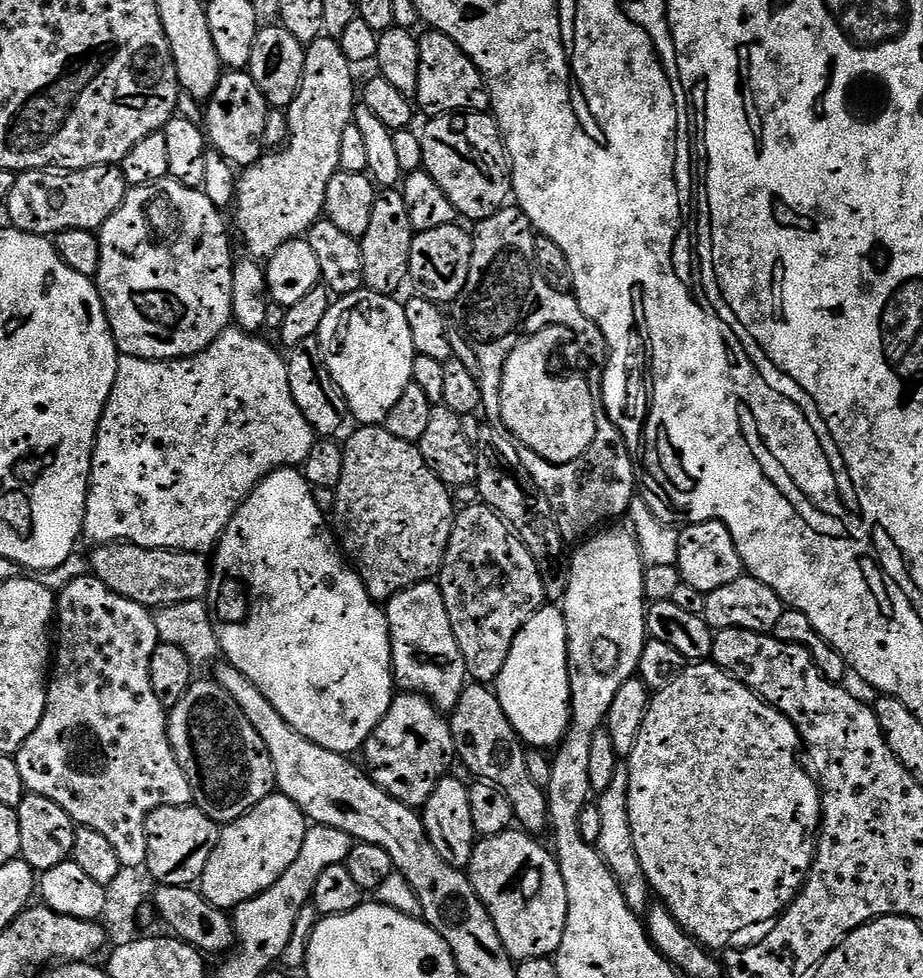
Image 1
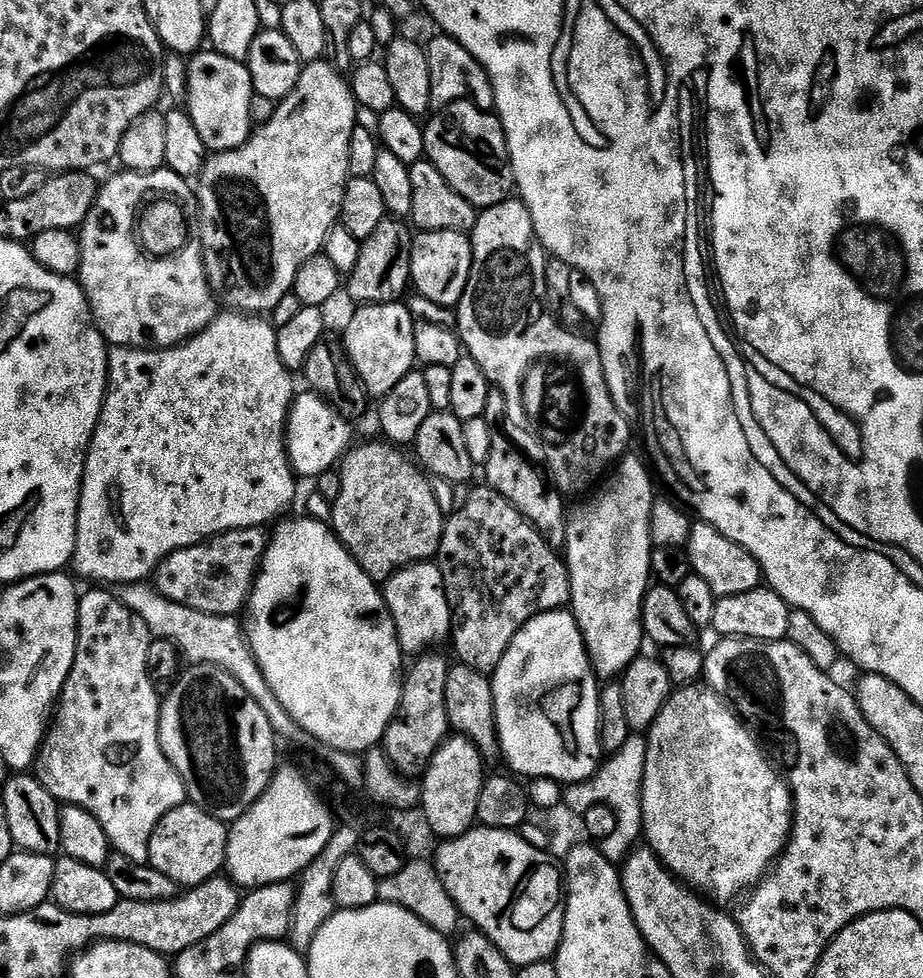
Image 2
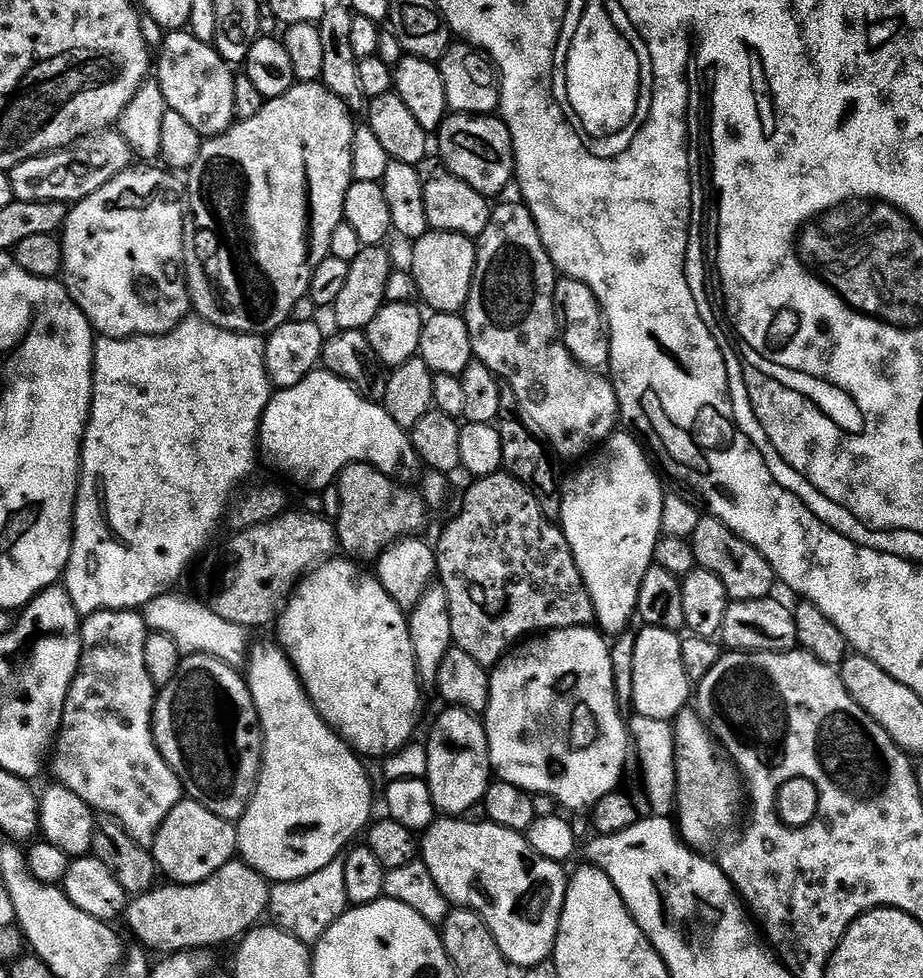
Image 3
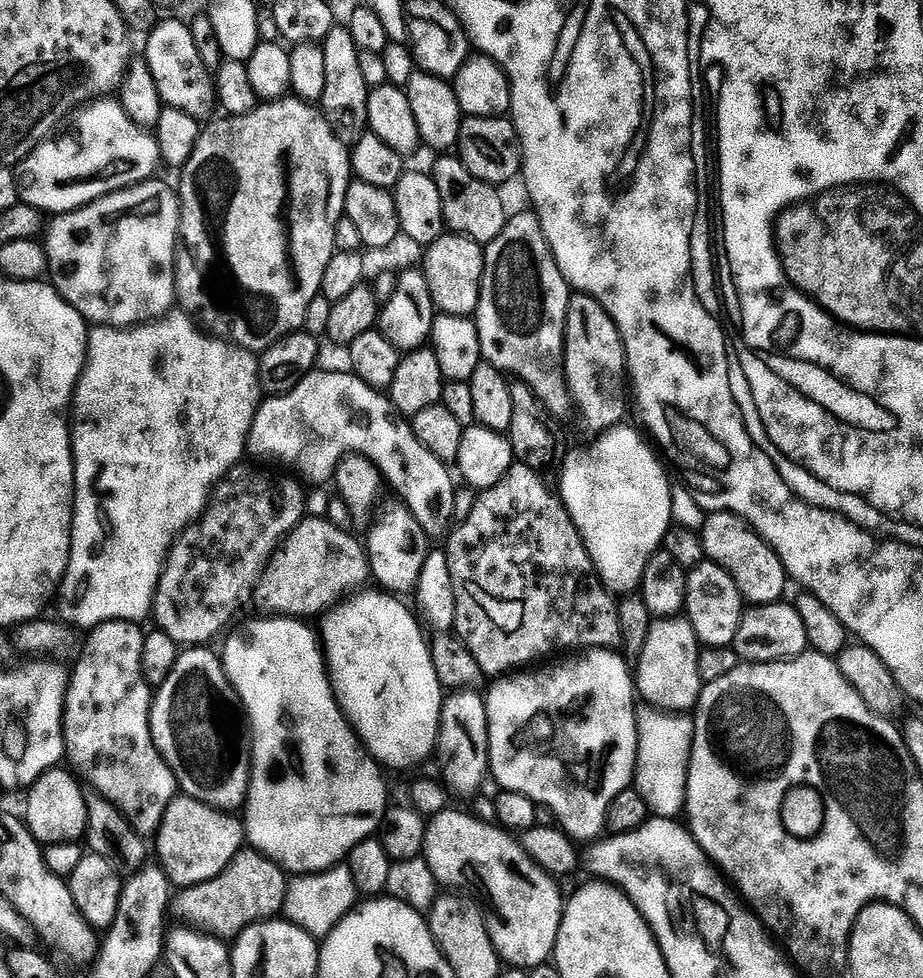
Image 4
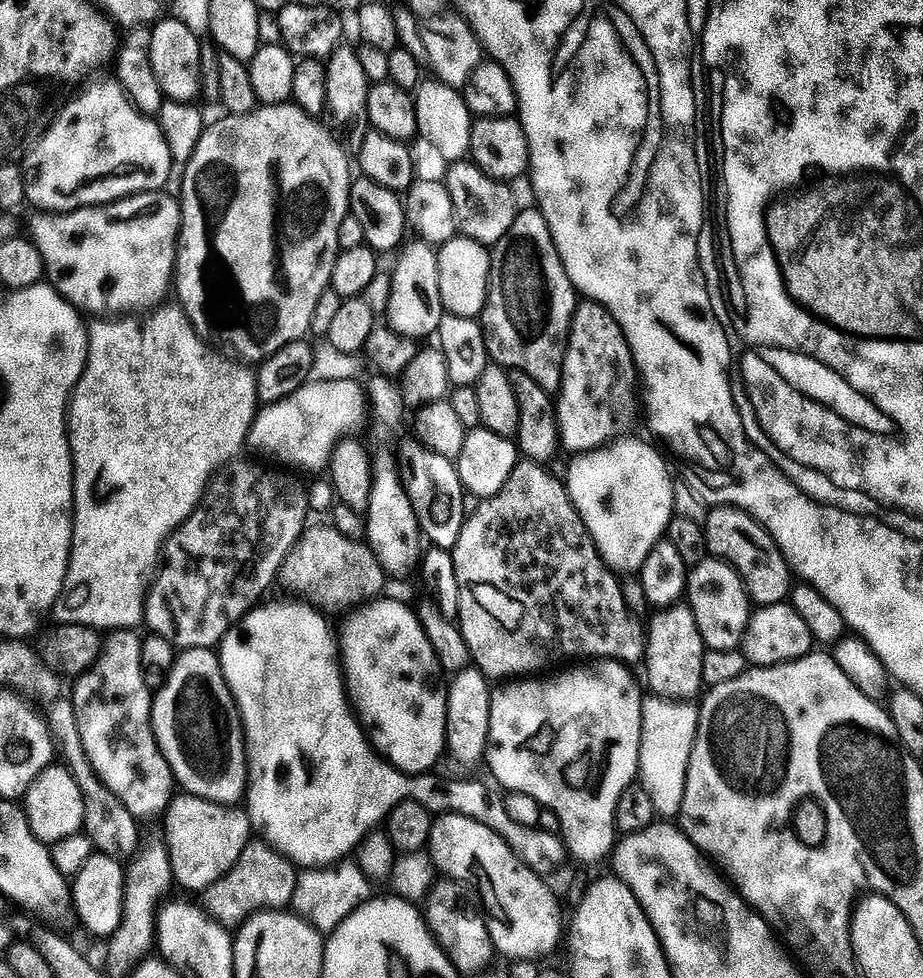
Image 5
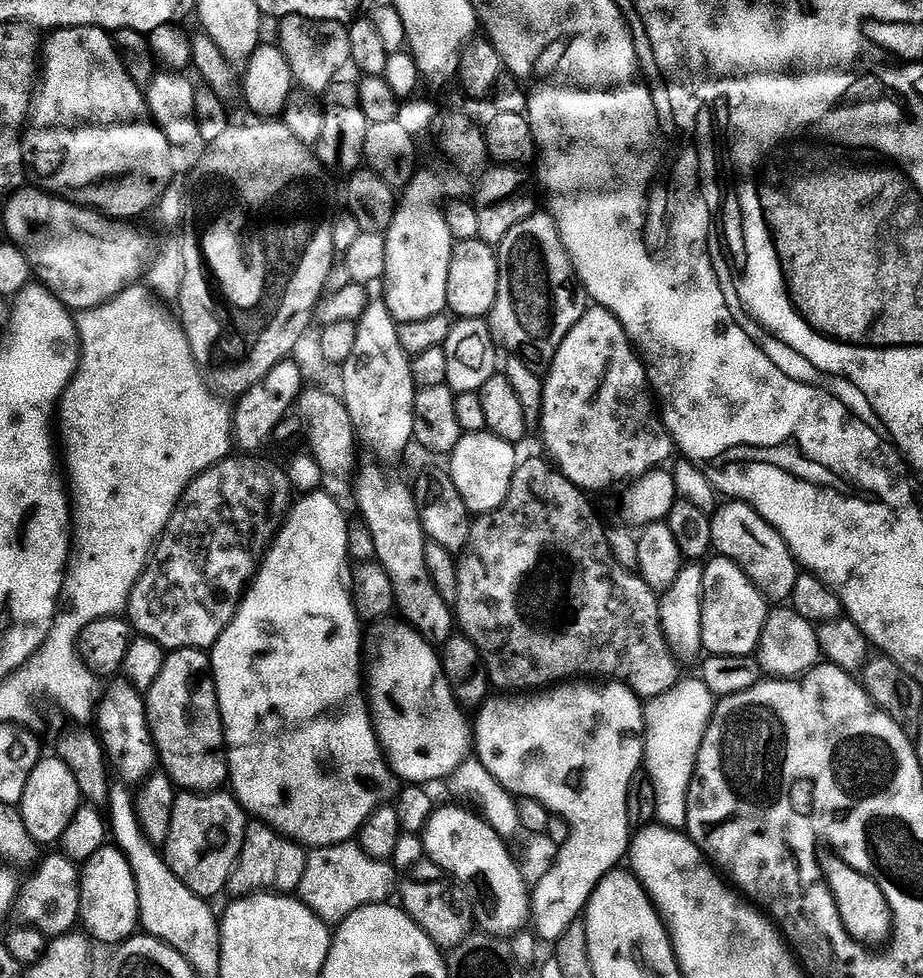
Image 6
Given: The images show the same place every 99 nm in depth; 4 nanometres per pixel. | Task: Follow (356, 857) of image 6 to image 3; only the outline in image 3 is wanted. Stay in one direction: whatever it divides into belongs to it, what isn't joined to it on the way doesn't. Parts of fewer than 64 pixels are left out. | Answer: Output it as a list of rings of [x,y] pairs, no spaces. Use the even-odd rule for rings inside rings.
[[[343,859],[330,862],[330,866],[322,866],[314,874],[301,880],[291,880],[281,884],[272,884],[272,894],[268,903],[268,912],[273,916],[275,927],[281,932],[289,932],[302,943],[314,946],[338,922],[350,905],[346,894],[346,866]]]

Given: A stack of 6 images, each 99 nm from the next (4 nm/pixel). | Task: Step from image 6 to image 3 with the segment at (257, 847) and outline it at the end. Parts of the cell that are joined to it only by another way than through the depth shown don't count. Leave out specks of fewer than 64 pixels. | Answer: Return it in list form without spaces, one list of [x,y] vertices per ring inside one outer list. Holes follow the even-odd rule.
[[[239,858],[232,859],[229,864],[222,866],[222,870],[218,870],[200,884],[168,882],[165,885],[165,888],[156,886],[151,892],[145,892],[144,895],[135,897],[126,909],[128,928],[141,940],[137,941],[153,953],[155,953],[154,951],[164,952],[160,954],[200,950],[196,948],[212,948],[215,944],[228,944],[231,940],[239,941],[263,921],[260,919],[268,912],[268,903],[272,894],[270,881]]]

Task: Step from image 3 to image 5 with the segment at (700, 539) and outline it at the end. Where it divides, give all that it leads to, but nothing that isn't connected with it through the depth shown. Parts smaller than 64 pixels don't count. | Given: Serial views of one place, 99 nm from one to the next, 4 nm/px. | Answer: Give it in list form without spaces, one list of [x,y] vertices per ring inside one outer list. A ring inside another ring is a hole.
[[[735,506],[713,507],[704,525],[708,551],[715,559],[725,562],[742,578],[753,605],[765,608],[785,603],[794,587],[794,573],[787,558],[774,542],[772,535],[757,520]]]

